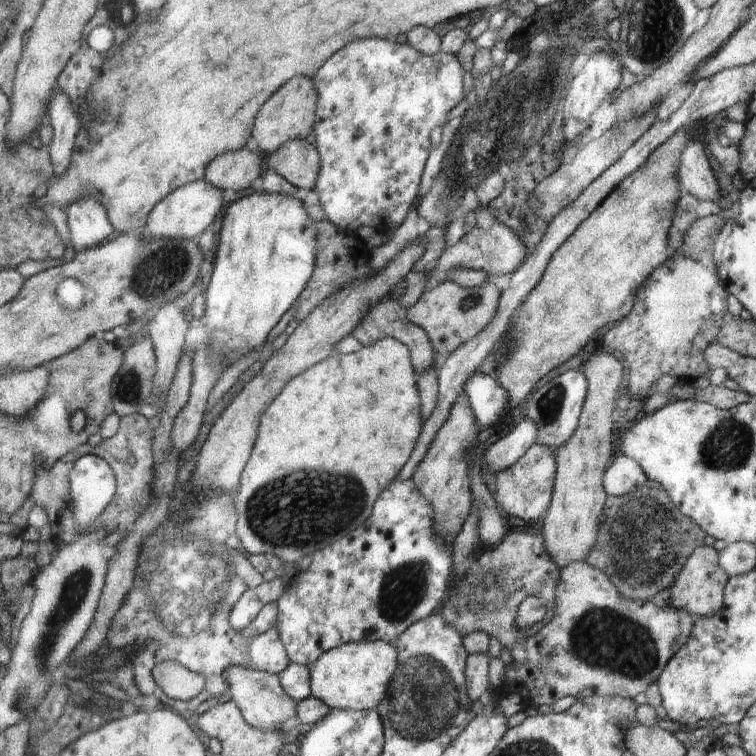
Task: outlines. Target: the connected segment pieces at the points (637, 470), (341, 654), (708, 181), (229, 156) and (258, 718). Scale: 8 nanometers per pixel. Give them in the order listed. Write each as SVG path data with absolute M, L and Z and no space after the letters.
M619 453L613 459L612 466L608 467L604 477L604 486L609 495L622 496L622 494L630 494L638 490L640 486L644 486L647 479L639 463Z
M383 640L344 643L327 650L310 666L311 696L325 702L330 709L374 711L387 694L396 666L397 652L392 643Z
M698 140L684 147L678 179L680 192L690 193L701 201L718 203L722 197L719 180L710 167L703 144Z
M251 138L251 145L246 146L239 151L224 153L216 157L214 161L207 166L204 180L212 186L218 187L222 192L225 190L246 190L250 186L259 186L259 180L262 172L260 171L262 152L254 148L254 138Z
M229 666L225 677L229 684L229 694L230 698L232 698L232 702L239 707L244 720L250 726L259 728L263 731L282 731L283 735L286 734L286 732L283 731L284 723L289 718L292 718L292 716L297 716L298 704L287 694L287 691L283 689L283 685L279 681L279 675L252 668L245 669L244 667Z

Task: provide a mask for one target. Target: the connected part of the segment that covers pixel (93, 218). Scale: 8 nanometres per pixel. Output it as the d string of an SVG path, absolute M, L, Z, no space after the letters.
M88 194L72 204L68 212L70 239L76 252L104 242L114 227L108 222L106 208L98 202L98 196Z

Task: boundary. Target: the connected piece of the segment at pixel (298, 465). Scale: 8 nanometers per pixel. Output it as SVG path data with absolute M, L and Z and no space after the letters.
M384 337L372 346L363 346L355 353L336 352L299 374L264 412L254 451L243 470L240 486L233 494L235 509L238 511L238 543L243 543L243 548L251 555L278 556L284 562L298 564L304 556L312 555L325 546L334 544L342 537L350 535L355 528L370 520L379 494L398 478L399 472L410 460L412 451L419 442L424 424L421 408L418 374L416 374L414 364L411 362L411 351L404 343L392 337Z

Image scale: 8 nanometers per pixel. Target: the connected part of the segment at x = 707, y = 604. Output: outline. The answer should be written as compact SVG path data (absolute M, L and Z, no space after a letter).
M705 544L696 548L675 578L674 584L668 588L671 592L670 606L686 609L694 616L714 616L724 607L723 596L726 592L726 582L729 581L726 573L727 571L719 565L719 551Z

